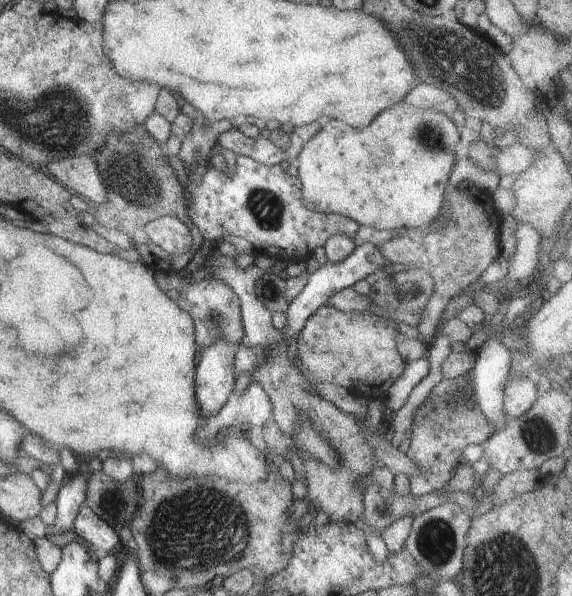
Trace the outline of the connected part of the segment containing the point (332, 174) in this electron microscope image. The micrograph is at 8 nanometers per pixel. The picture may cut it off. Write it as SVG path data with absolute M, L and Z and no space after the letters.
M403 102L381 112L363 129L352 128L339 120L329 120L303 146L296 161L304 206L319 213L336 213L380 231L425 227L443 214L443 190L455 162L454 151L459 140L457 127L450 116L403 106Z

